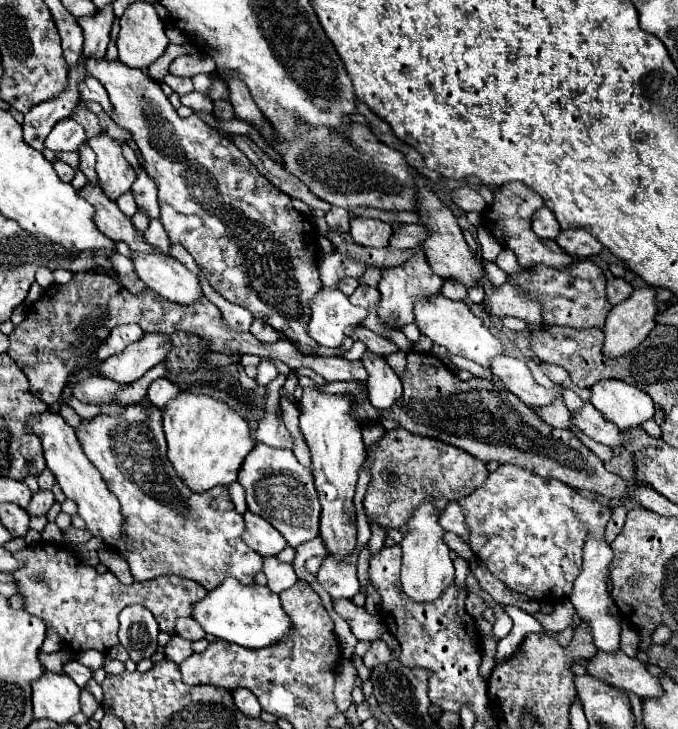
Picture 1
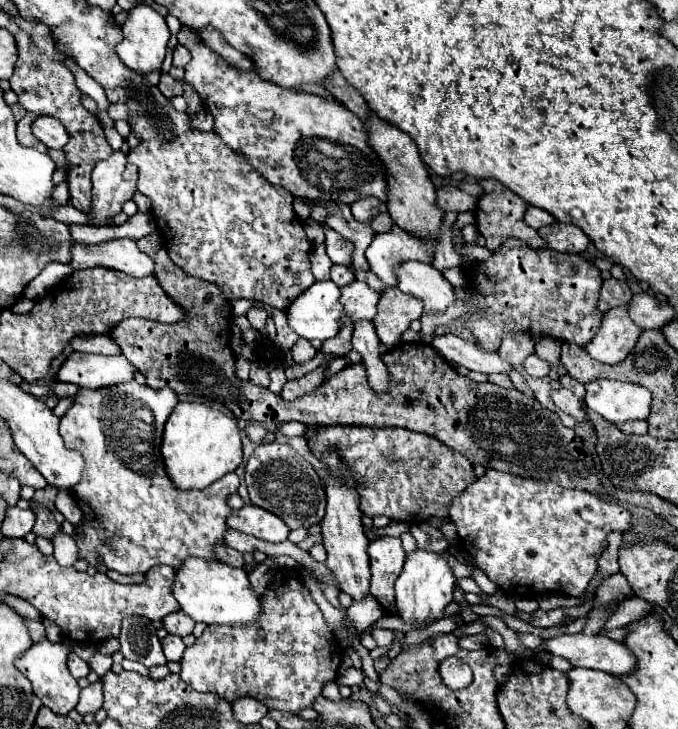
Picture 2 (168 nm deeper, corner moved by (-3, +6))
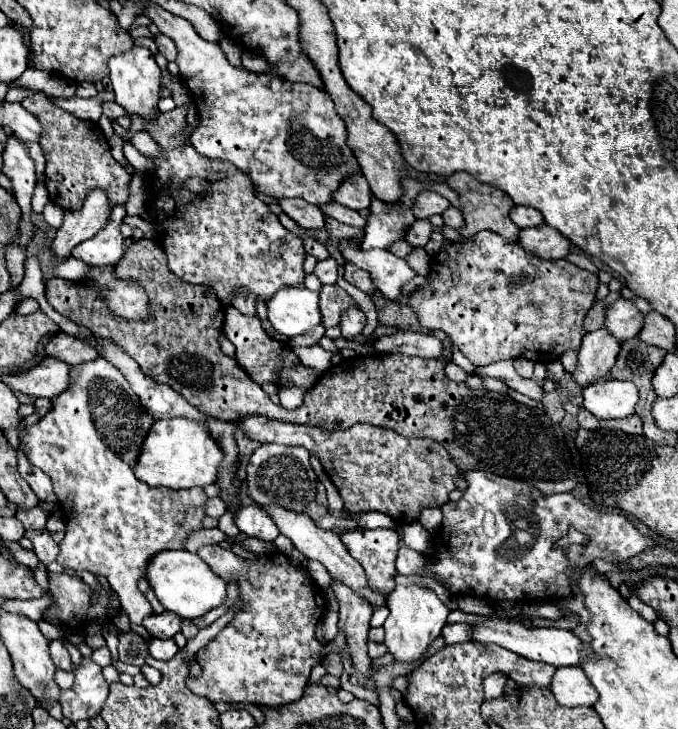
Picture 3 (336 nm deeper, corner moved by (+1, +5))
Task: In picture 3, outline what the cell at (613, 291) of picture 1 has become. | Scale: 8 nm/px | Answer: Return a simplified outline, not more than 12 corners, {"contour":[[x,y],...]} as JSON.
{"contour":[[598,299],[586,313],[584,329],[596,331],[604,325],[608,305]]}

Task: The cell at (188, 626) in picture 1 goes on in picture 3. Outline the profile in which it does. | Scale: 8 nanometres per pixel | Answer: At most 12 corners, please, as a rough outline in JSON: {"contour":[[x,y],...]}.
{"contour":[[172,611],[144,619],[148,633],[160,639],[174,637],[182,619]]}

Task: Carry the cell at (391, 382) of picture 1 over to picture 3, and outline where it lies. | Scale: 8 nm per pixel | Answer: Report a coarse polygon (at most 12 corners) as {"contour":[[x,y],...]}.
{"contour":[[360,309],[342,315],[340,329],[344,339],[362,333],[366,317]]}

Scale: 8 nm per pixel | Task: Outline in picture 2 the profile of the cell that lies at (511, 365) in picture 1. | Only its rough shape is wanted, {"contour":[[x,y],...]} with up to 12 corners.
{"contour":[[456,334],[432,338],[452,364],[494,374],[508,372],[496,352],[476,348]]}

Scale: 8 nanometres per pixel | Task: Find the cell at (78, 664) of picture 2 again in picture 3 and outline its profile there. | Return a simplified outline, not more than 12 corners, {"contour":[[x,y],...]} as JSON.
{"contour":[[64,639],[50,643],[50,655],[58,669],[72,671],[72,659]]}

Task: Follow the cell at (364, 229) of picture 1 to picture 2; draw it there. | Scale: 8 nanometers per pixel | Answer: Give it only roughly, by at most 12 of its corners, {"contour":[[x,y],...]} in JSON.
{"contour":[[368,196],[352,202],[350,210],[358,222],[368,224],[380,212],[378,198]]}

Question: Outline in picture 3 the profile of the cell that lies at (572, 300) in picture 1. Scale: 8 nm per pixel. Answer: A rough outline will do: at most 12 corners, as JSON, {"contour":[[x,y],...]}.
{"contour":[[480,231],[410,297],[478,367],[580,349],[598,277]]}

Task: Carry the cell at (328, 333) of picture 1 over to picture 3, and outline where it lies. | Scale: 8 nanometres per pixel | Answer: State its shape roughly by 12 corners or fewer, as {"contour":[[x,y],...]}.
{"contour":[[284,287],[268,301],[286,337],[322,323],[316,291]]}

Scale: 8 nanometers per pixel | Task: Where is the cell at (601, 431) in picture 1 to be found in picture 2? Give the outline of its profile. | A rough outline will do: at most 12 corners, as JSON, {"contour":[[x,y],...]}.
{"contour":[[566,388],[552,390],[550,398],[576,420],[586,420],[582,400]]}

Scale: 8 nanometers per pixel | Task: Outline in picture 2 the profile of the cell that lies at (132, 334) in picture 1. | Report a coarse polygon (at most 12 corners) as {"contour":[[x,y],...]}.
{"contour":[[108,334],[72,338],[74,352],[118,356],[120,348]]}

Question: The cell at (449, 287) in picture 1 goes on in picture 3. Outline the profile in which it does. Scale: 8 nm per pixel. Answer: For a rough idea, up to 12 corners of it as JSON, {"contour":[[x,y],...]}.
{"contour":[[416,221],[406,235],[408,243],[422,247],[430,241],[432,223]]}

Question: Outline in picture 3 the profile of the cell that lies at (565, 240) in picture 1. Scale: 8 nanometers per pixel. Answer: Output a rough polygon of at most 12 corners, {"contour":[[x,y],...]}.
{"contour":[[550,225],[522,229],[518,243],[542,259],[564,259],[570,241]]}

